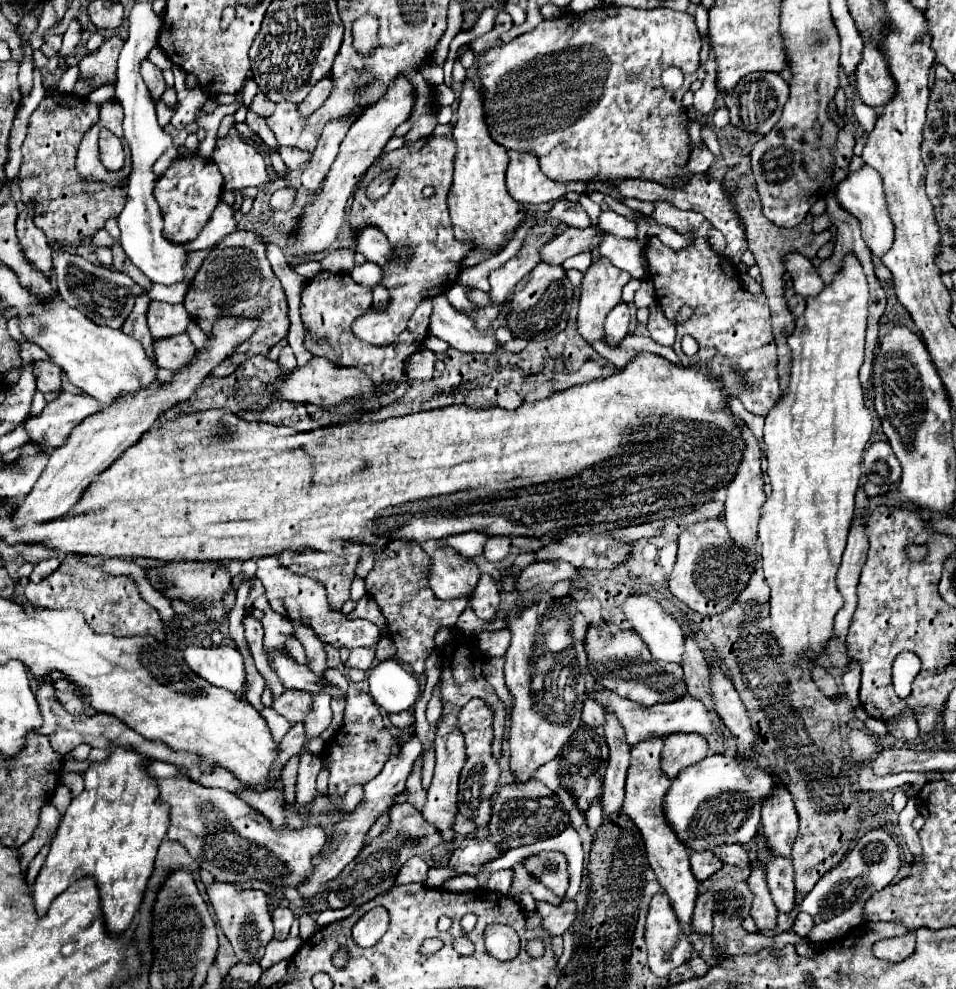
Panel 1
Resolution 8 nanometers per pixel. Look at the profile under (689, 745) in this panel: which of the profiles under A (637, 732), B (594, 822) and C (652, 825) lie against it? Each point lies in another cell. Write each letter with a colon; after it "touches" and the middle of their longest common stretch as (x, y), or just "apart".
A: touches (686, 732)
B: apart
C: touches (660, 762)

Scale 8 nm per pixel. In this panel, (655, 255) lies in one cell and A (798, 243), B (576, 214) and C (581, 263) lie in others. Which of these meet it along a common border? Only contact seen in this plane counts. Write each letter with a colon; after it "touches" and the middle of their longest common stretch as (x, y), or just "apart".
A: touches (770, 318)
B: apart
C: apart

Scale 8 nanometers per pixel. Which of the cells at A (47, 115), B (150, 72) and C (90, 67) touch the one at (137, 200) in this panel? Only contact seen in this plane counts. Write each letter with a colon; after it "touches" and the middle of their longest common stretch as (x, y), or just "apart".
A: touches (125, 201)
B: touches (145, 83)
C: touches (117, 61)

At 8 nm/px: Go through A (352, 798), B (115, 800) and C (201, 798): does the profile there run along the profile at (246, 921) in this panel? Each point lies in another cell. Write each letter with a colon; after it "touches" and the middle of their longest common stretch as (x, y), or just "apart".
A: apart
B: apart
C: touches (240, 888)

